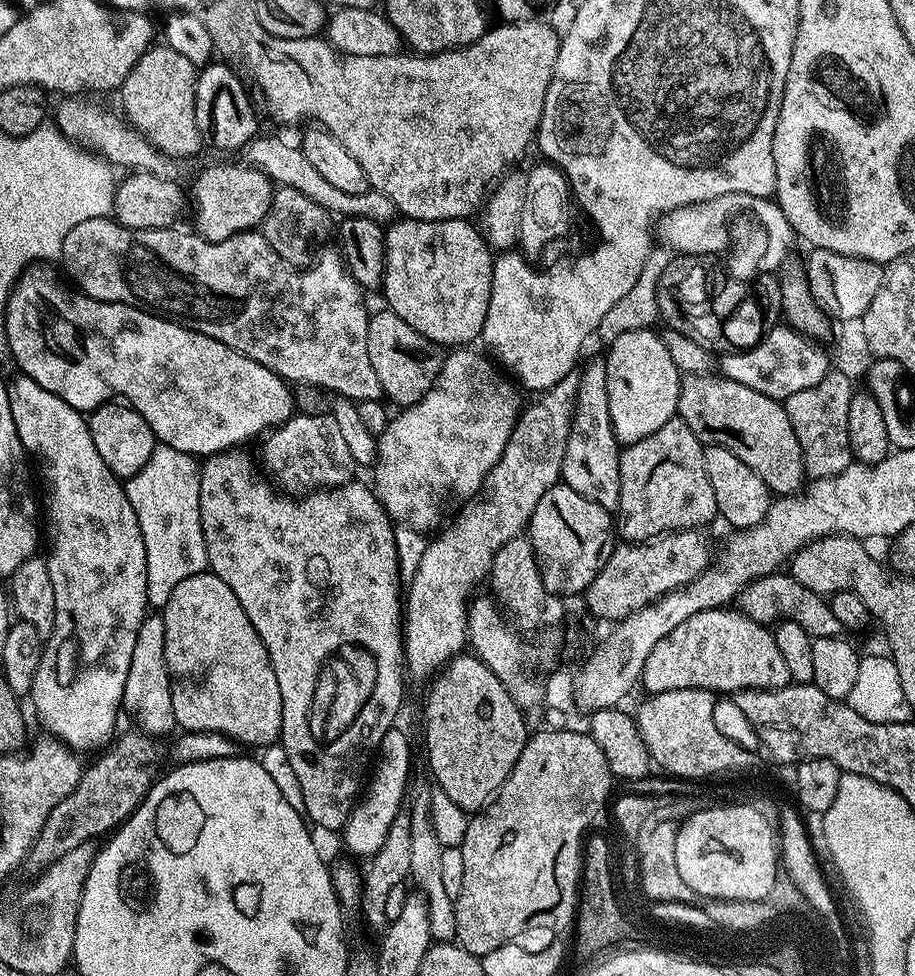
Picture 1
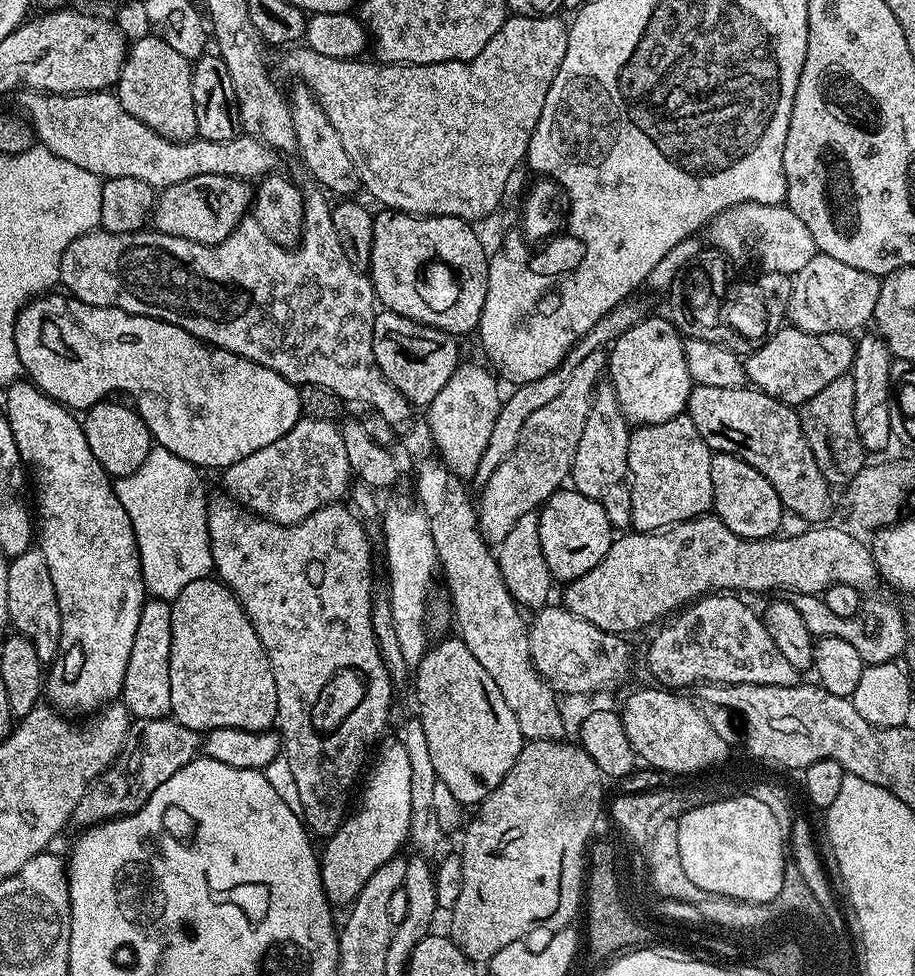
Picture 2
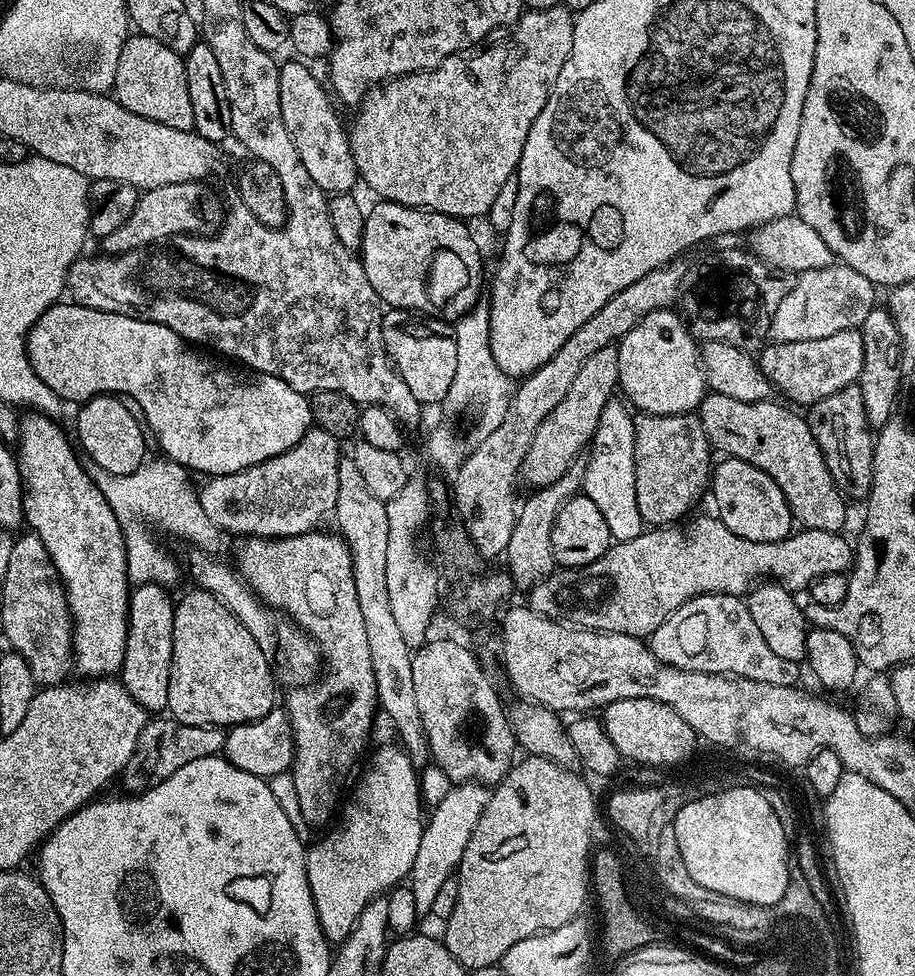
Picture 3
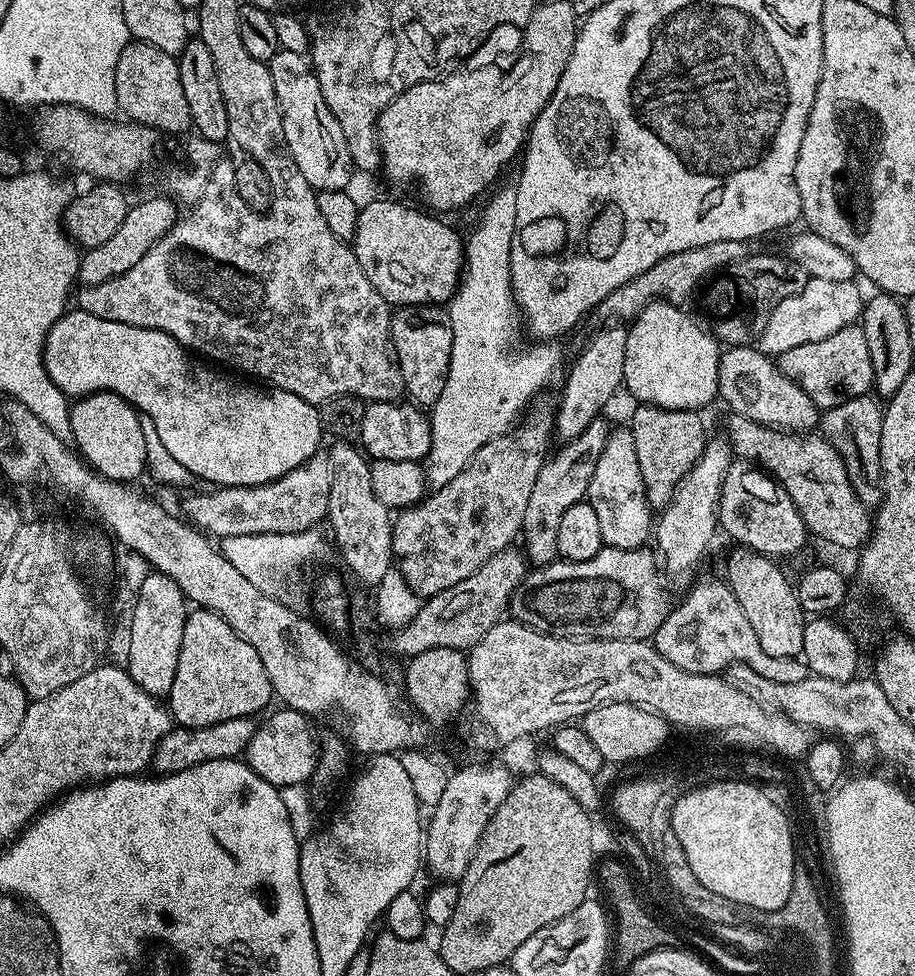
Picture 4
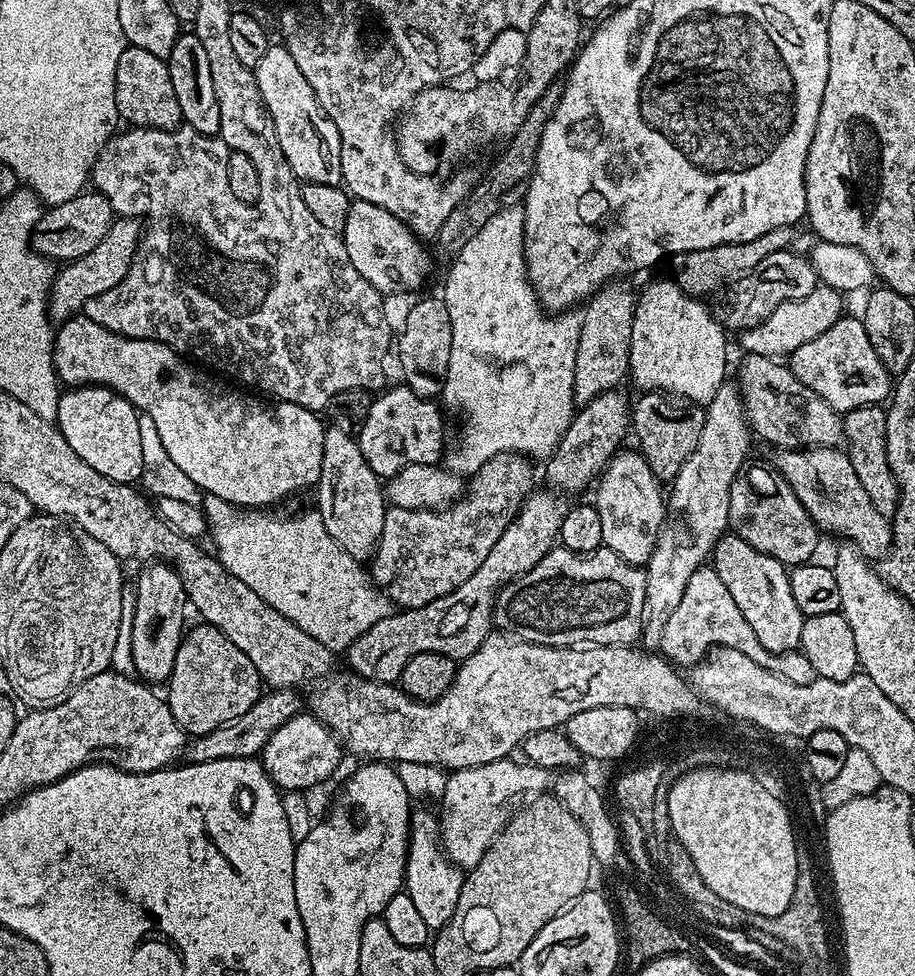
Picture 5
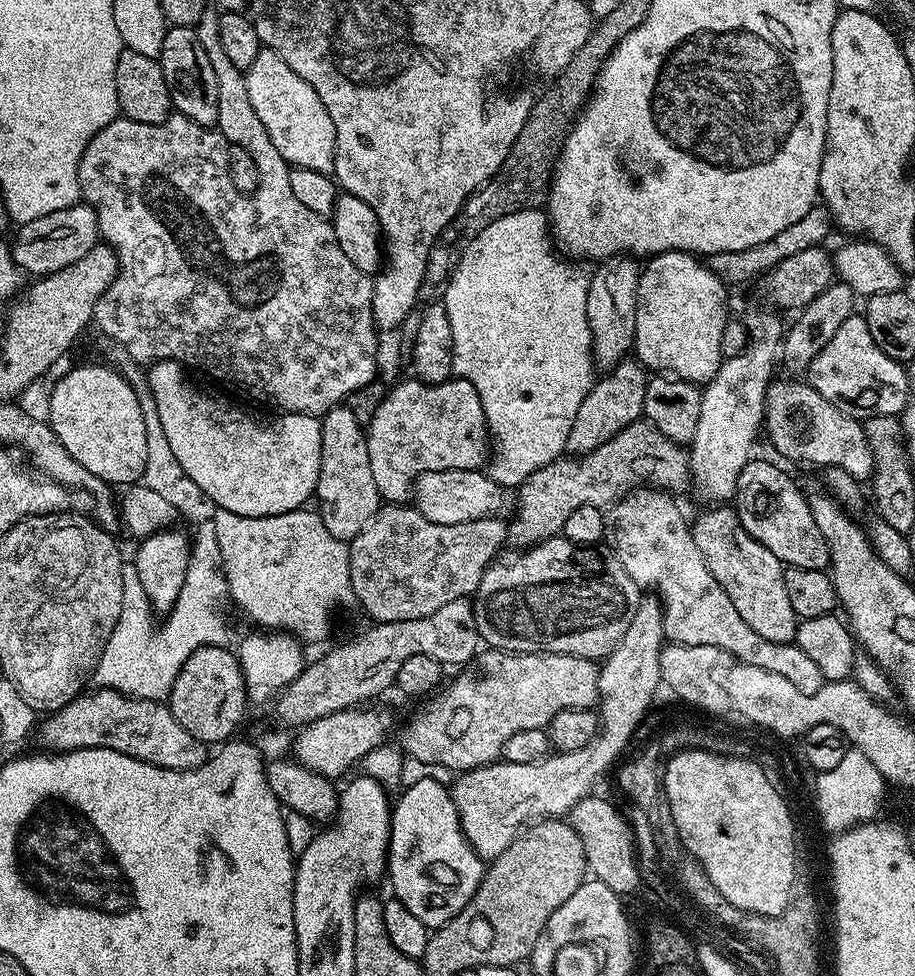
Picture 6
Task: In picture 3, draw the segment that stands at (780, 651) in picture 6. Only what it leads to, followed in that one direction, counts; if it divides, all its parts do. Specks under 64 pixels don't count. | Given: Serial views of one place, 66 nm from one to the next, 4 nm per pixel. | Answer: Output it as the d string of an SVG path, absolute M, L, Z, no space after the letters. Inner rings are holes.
M613 398L606 402L592 435L592 443L587 449L587 456L588 461L582 464L583 495L588 496L590 502L598 506L598 510L602 510L602 518L606 518L606 526L610 530L613 541L638 538L640 533L645 531L646 525L638 514L638 498L634 490L634 416L623 399ZM717 592L710 596L695 596L686 601L658 630L654 630L650 637L650 647L653 654L664 664L681 668L683 672L709 672L723 676L741 676L750 678L754 682L770 682L770 686L786 686L787 688L799 685L801 665L795 660L778 658L770 646L766 646L766 638L762 638L762 630L750 618L747 603L738 596L723 596Z

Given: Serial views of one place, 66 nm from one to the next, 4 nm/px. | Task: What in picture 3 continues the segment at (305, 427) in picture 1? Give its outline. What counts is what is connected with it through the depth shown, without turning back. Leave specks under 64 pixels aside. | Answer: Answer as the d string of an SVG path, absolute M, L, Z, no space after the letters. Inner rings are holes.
M315 426L290 449L261 464L250 466L241 472L214 476L207 481L205 488L199 489L199 496L206 517L221 533L233 532L236 538L249 536L297 536L319 529L320 519L331 513L338 498L338 466L342 459L341 441L335 440L326 430Z

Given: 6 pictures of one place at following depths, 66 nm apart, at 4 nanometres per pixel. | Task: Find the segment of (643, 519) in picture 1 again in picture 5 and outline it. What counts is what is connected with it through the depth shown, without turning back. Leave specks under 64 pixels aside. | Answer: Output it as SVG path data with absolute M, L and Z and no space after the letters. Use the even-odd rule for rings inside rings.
M644 392L641 400L635 401L630 412L630 428L636 432L636 440L640 455L646 458L652 473L661 482L671 482L678 470L694 454L694 446L698 446L698 437L702 434L705 409L701 405L691 403L683 398L662 392Z

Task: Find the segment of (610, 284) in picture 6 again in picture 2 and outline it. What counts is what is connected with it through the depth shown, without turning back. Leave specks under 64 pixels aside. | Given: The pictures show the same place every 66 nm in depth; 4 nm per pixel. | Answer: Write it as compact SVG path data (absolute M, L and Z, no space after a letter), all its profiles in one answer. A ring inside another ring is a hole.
M603 351L591 352L579 366L574 366L570 374L570 382L562 386L562 394L553 398L539 410L534 410L530 418L526 418L526 426L522 426L522 434L514 446L514 450L504 461L497 466L494 474L490 474L488 480L483 481L478 498L479 529L489 545L499 546L502 538L510 534L514 522L522 518L522 514L536 512L548 499L565 487L566 481L572 474L572 463L574 462L574 450L578 450L578 442L582 438L582 429L586 426L586 414L590 414L592 395L597 384L600 383L608 367L608 357Z

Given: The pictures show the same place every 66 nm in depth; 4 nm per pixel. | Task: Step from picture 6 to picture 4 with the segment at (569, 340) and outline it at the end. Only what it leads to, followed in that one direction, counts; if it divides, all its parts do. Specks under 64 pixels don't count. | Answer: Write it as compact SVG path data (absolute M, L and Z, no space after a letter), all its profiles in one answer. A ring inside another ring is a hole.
M508 186L495 192L484 208L480 225L472 237L467 237L460 286L446 308L452 327L450 366L446 386L430 406L432 441L422 461L427 487L432 490L446 486L486 442L509 431L560 368L559 343L532 342L521 352L508 349L512 323L518 320L510 274L510 250L516 236L516 189Z

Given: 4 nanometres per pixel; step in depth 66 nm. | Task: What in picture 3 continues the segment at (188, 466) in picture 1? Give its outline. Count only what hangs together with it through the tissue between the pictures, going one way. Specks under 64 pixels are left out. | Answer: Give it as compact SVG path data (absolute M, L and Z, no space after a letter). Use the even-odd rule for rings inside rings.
M169 459L146 460L138 470L126 475L110 475L97 463L85 463L88 476L93 480L104 498L114 510L123 530L124 543L127 546L128 581L137 584L158 584L171 587L178 578L177 564L153 540L146 523L164 534L188 542L201 552L214 554L219 546L222 534L206 517L202 508L199 491L194 486L189 470Z

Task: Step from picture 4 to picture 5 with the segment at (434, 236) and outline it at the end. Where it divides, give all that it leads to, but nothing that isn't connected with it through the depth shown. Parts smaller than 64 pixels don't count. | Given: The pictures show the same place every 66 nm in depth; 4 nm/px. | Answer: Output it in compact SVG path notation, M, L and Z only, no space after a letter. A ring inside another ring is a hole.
M352 200L342 239L350 262L354 262L354 270L382 294L389 294L395 288L420 288L432 272L432 260L420 245L423 244L421 237L410 232L394 214L390 214L390 210L374 206L374 202Z

